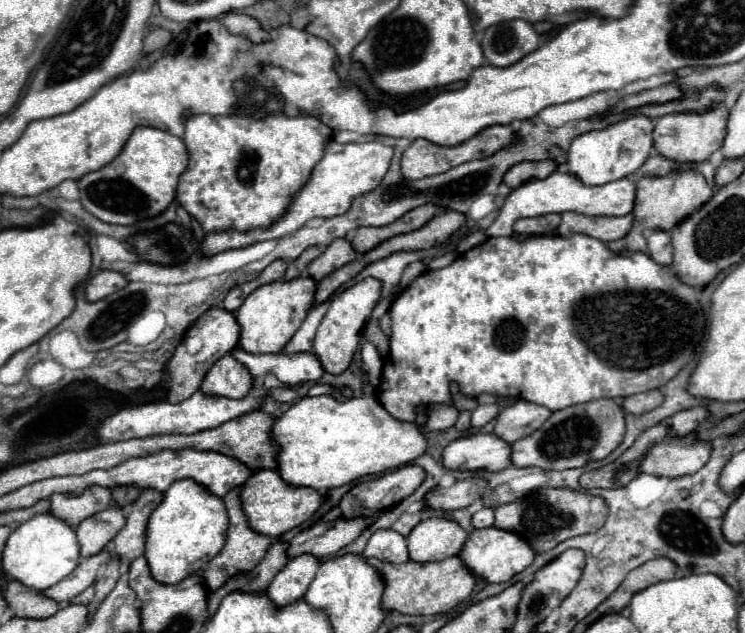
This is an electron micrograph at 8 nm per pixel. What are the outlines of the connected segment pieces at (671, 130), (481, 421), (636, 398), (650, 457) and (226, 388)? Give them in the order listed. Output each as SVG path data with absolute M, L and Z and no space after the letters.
M723 103L715 105L711 111L703 115L697 115L697 113L665 115L655 123L653 147L665 159L671 159L677 163L701 163L701 161L707 161L721 147L725 137L725 123L727 123L727 109Z
M479 405L477 409L472 411L471 426L476 429L481 429L491 419L495 419L497 413L499 413L499 407L497 405Z
M659 389L653 391L645 391L645 393L637 393L637 395L629 395L623 399L623 409L627 413L633 415L641 415L645 411L651 411L655 407L659 407L663 403L663 395Z
M673 435L653 445L645 459L641 461L639 471L655 477L683 477L697 473L709 461L711 445L695 437L675 439Z
M225 355L209 369L201 383L201 391L213 397L243 399L251 391L251 383L253 377L249 371L231 355Z

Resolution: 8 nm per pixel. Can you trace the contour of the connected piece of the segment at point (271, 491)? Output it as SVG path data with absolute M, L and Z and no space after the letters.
M263 469L263 471L255 471L251 473L251 477L241 485L241 505L243 505L243 513L247 517L249 527L259 533L259 535L267 535L267 537L279 537L285 531L305 523L323 503L323 495L315 489L309 487L289 487L277 471L271 469Z

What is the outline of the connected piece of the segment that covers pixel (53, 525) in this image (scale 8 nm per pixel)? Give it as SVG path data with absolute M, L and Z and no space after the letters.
M51 513L37 515L27 523L21 523L7 539L3 549L3 575L23 583L27 589L45 591L65 579L79 563L79 545L75 531Z

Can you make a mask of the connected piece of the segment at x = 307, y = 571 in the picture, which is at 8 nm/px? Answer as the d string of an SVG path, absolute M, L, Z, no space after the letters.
M299 555L295 559L291 559L283 571L277 573L277 577L273 579L273 583L267 589L267 595L271 599L271 603L275 607L287 607L295 601L299 601L309 583L313 581L317 569L319 569L319 559L315 559L313 555Z

